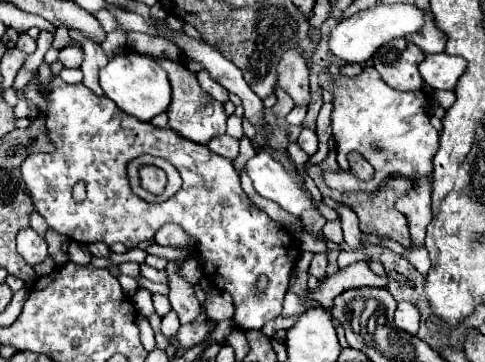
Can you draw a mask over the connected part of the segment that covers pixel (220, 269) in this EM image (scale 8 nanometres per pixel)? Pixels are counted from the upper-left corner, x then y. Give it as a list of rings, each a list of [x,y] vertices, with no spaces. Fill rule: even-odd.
[[[36,74],[24,88],[24,98],[32,102],[38,112],[46,120],[46,134],[54,144],[54,152],[44,154],[32,154],[24,160],[22,168],[22,178],[28,186],[30,198],[34,202],[34,208],[40,216],[46,218],[48,226],[56,230],[62,236],[68,236],[70,240],[78,244],[94,244],[94,242],[104,242],[108,246],[122,242],[126,248],[136,248],[136,244],[144,240],[152,240],[156,230],[168,222],[180,224],[188,236],[196,240],[196,250],[200,256],[206,260],[204,264],[204,276],[212,286],[218,290],[226,290],[234,298],[234,324],[242,330],[260,330],[268,320],[278,318],[282,312],[282,300],[288,290],[290,282],[290,272],[294,270],[302,250],[298,246],[298,240],[292,240],[292,236],[280,228],[266,212],[258,210],[246,192],[240,186],[240,178],[236,176],[236,170],[230,160],[224,156],[218,156],[210,152],[206,146],[200,146],[196,142],[190,142],[176,134],[172,128],[156,128],[150,122],[140,122],[134,116],[122,112],[112,100],[106,96],[96,96],[92,94],[84,84],[66,84],[60,76],[50,78],[50,88],[44,92],[40,88],[40,76]],[[142,154],[152,154],[168,160],[174,164],[174,168],[182,174],[184,184],[182,188],[168,198],[166,202],[156,202],[148,204],[146,200],[138,198],[130,190],[128,182],[128,162],[132,158],[138,158]],[[76,182],[86,184],[86,200],[76,202],[72,198],[72,188]],[[260,276],[268,276],[268,286],[264,292],[256,292],[256,280]]]

